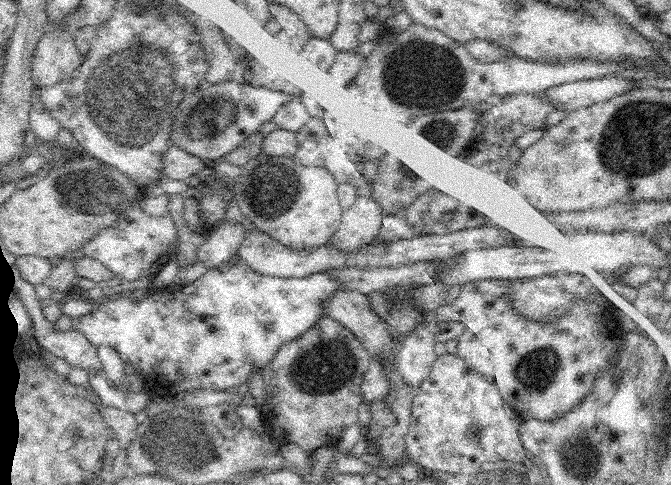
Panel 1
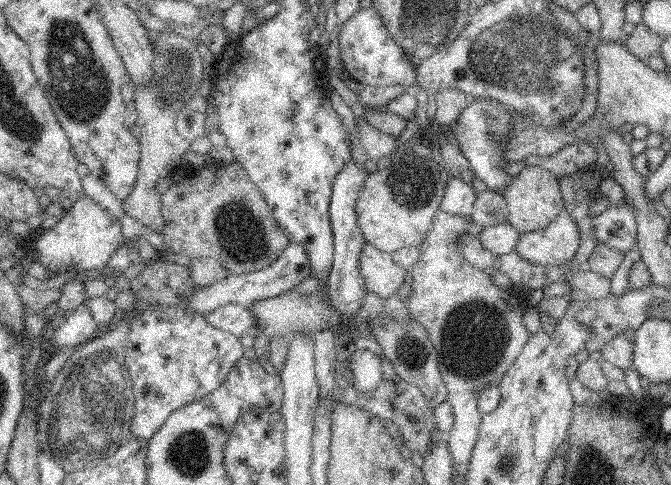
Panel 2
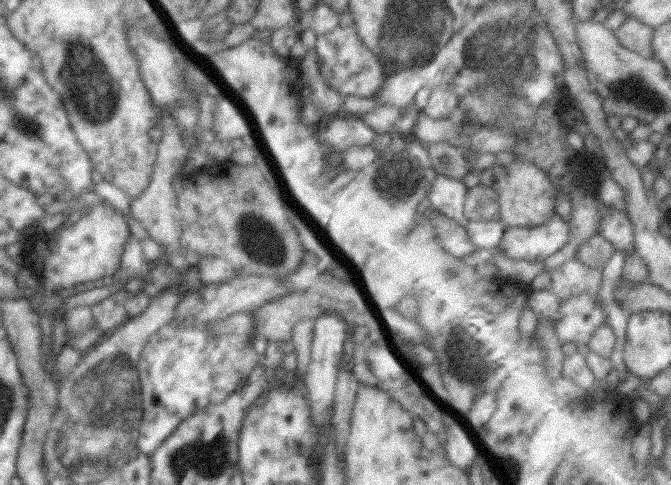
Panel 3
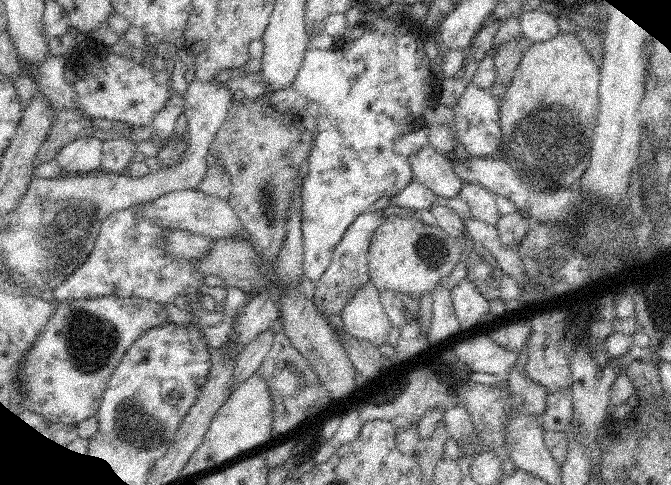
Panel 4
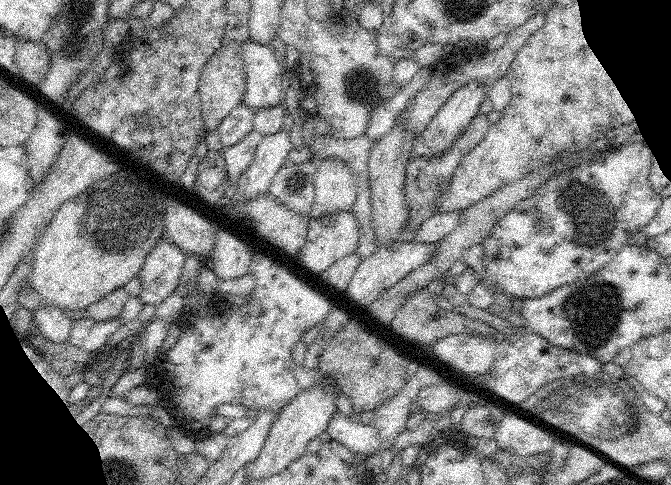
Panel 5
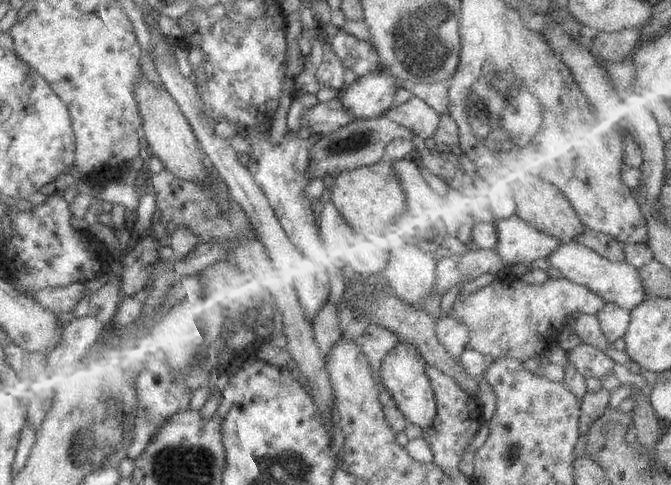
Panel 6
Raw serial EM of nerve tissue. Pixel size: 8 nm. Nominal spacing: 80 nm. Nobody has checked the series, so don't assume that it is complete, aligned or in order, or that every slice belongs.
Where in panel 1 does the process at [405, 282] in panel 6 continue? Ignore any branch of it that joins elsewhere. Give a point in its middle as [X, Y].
[360, 224]

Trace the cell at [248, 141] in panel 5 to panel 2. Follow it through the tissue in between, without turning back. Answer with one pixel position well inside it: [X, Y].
[458, 198]

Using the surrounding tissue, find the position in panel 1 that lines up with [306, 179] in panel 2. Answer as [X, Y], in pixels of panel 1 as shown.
[271, 302]

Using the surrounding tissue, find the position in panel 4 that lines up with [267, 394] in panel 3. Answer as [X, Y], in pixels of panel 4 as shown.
[176, 332]

